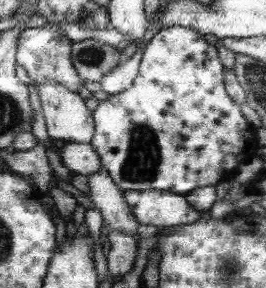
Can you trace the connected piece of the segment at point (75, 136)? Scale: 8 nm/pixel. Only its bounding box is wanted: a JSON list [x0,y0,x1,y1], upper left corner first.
[33,80,95,143]

